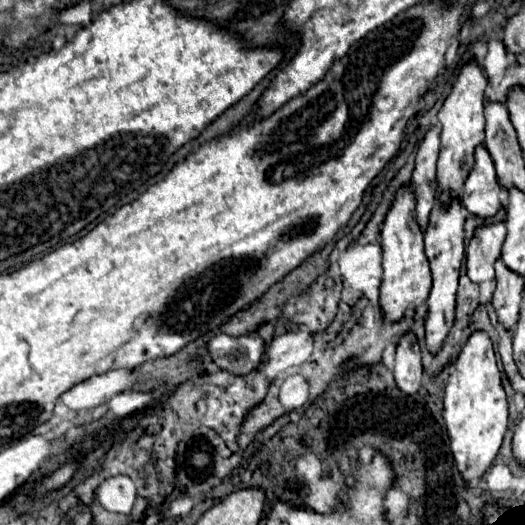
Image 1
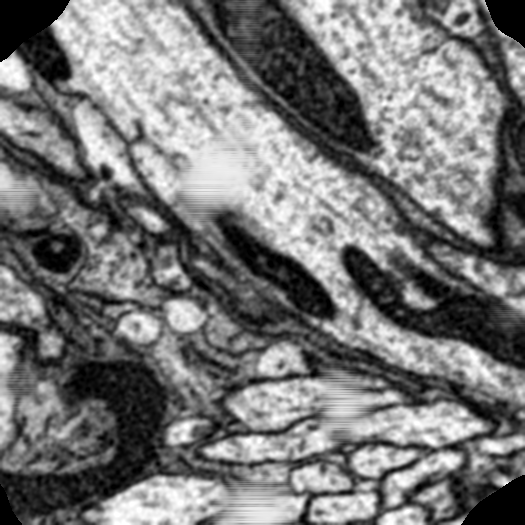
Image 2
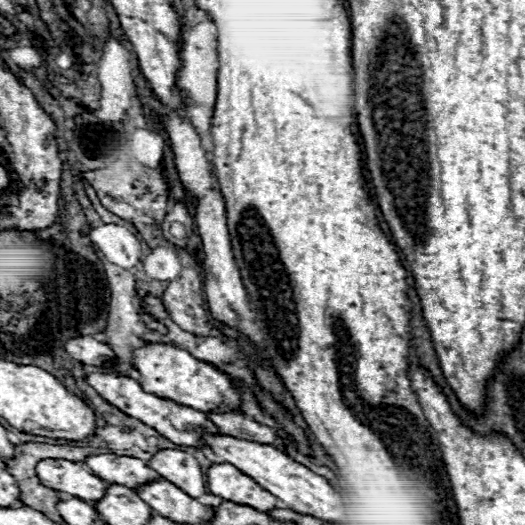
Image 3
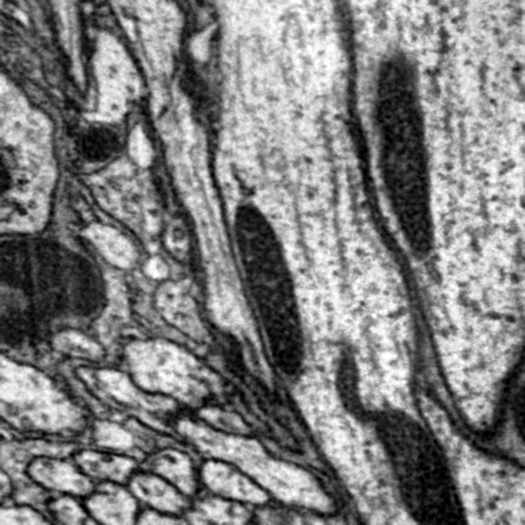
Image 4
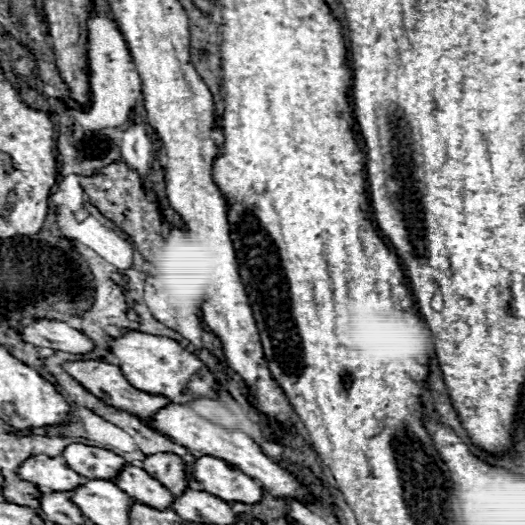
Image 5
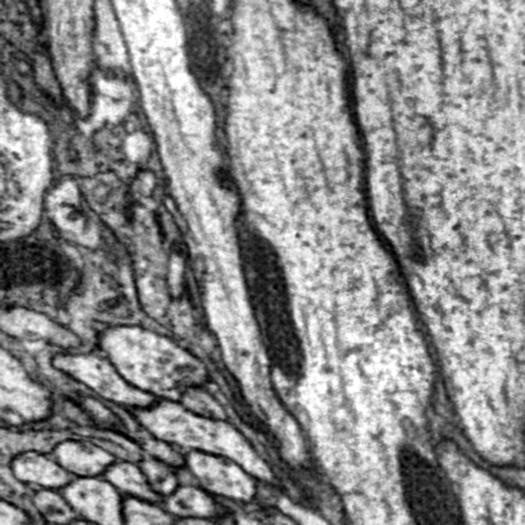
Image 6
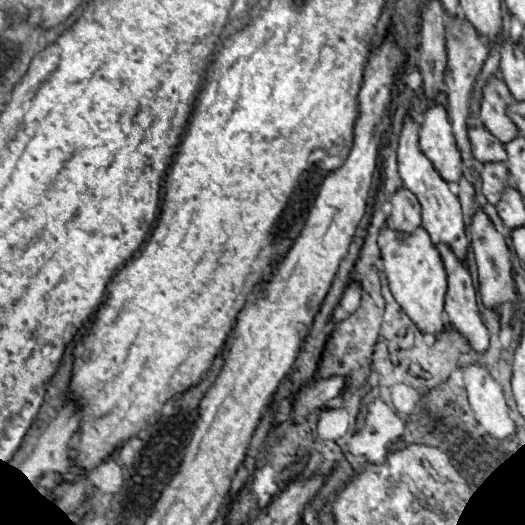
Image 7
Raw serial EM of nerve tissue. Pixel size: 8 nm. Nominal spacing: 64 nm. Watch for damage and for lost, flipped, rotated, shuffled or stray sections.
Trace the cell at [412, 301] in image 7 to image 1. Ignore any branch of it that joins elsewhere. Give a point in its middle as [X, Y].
[407, 279]

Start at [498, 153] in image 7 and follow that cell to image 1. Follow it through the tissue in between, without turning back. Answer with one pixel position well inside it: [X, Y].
[500, 136]

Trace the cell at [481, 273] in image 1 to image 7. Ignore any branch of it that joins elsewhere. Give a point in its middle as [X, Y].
[494, 176]

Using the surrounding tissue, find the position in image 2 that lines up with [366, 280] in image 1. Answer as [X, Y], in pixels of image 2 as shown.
[269, 367]

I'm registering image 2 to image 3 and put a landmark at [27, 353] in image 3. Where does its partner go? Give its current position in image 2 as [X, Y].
[122, 472]

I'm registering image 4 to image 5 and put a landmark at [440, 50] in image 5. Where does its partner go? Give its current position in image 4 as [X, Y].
[440, 50]

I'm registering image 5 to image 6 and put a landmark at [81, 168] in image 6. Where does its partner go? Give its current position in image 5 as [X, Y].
[81, 168]

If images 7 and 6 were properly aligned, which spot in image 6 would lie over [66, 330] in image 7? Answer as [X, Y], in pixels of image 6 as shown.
[360, 79]

